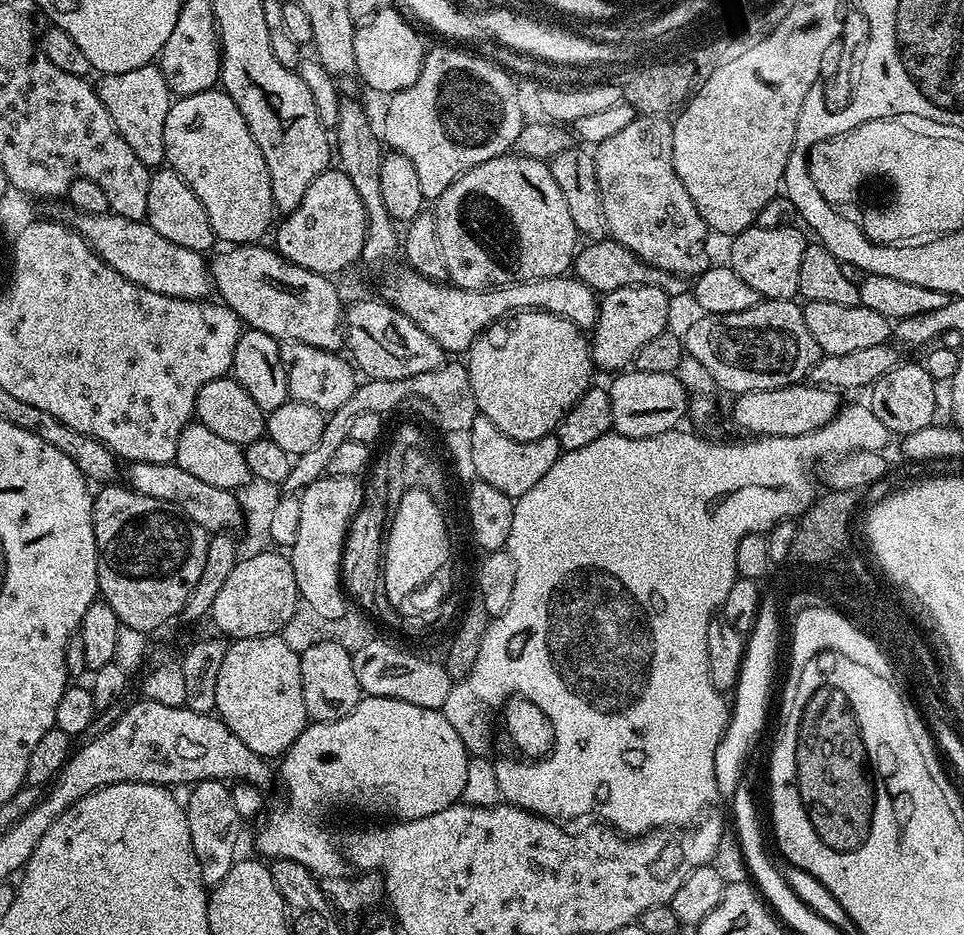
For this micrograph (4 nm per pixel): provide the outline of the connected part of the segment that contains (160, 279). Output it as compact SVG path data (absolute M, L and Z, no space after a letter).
M111 210L102 214L76 212L73 217L71 227L111 268L118 270L124 280L154 290L154 294L183 300L202 300L213 291L209 261L201 253L186 250L186 246L174 246L170 238L162 238L162 234L144 220L122 218Z

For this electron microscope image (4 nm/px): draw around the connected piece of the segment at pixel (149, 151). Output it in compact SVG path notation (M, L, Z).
M155 64L138 66L138 70L125 72L109 72L99 77L95 85L96 93L102 98L102 106L114 118L114 126L130 142L130 150L138 154L140 161L149 170L155 170L165 163L166 154L166 114L174 99L166 86L166 78L162 70Z

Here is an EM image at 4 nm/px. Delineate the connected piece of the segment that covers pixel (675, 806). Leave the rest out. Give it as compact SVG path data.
M683 427L671 428L668 432L654 434L653 436L635 436L634 434L626 434L619 430L613 430L607 432L602 438L598 438L598 442L590 442L590 446L582 446L582 450L565 452L564 456L558 462L558 466L554 466L554 471L550 474L550 478L545 478L539 486L534 486L534 490L530 490L530 494L526 494L520 500L518 534L514 538L510 549L518 566L518 583L514 586L514 602L510 602L510 610L506 610L500 616L491 617L489 624L486 626L486 634L482 637L482 643L479 645L476 657L462 680L465 685L476 684L476 716L484 724L496 724L499 720L501 723L507 717L508 713L512 711L514 705L519 702L533 704L542 710L546 710L546 714L550 714L550 718L554 718L554 722L558 722L558 730L560 731L560 739L562 741L562 761L564 760L564 764L557 763L555 766L532 766L532 769L518 768L522 766L509 767L504 774L504 786L509 797L520 801L527 801L529 804L533 804L538 808L551 809L553 812L559 812L561 814L567 814L567 812L585 812L585 814L588 814L593 810L606 812L611 817L611 825L617 832L625 836L634 837L642 836L644 833L653 830L671 829L674 821L668 816L680 816L683 812L690 811L689 813L691 813L693 810L699 809L717 791L717 769L723 752L729 747L728 731L734 728L734 716L731 711L728 713L728 708L724 705L727 704L725 697L719 696L710 682L710 638L714 634L716 623L727 617L730 598L734 596L734 590L738 590L738 582L742 582L746 575L744 570L744 546L746 542L750 538L754 538L754 534L762 534L763 532L775 534L788 521L800 520L802 516L811 510L818 497L818 492L815 492L808 485L808 480L804 477L803 470L790 457L783 456L780 452L736 451L740 450L733 450L728 446L708 444L706 441L698 439L694 433L685 430Z

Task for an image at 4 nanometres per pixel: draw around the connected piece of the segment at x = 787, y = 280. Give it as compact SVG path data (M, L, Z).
M765 222L759 228L739 237L737 244L740 245L736 248L734 262L740 267L742 274L746 274L746 278L750 278L750 282L757 283L762 290L766 290L773 298L803 297L806 292L806 254L810 254L813 246L813 241L811 239L808 240L808 236L804 231L803 227L791 228L790 226L778 226L771 222Z

